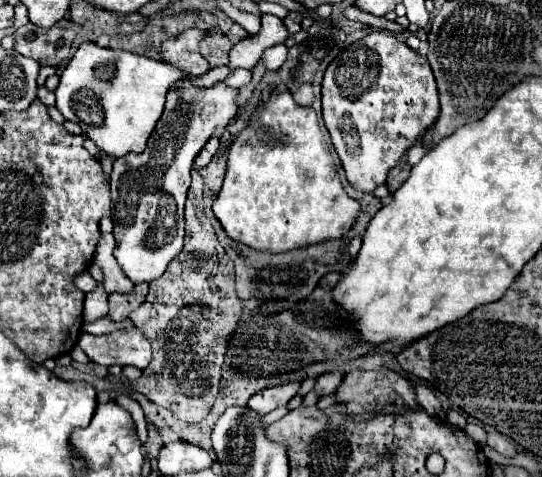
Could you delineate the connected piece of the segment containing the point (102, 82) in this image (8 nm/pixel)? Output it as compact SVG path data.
M83 42L61 74L59 88L55 90L57 110L65 120L79 124L83 134L91 138L99 150L113 158L121 158L129 152L139 154L145 150L145 144L163 114L165 96L177 82L189 80L193 86L213 86L223 82L227 74L231 74L231 70L223 66L213 68L203 76L191 76L167 62L125 50L101 48L95 42Z

